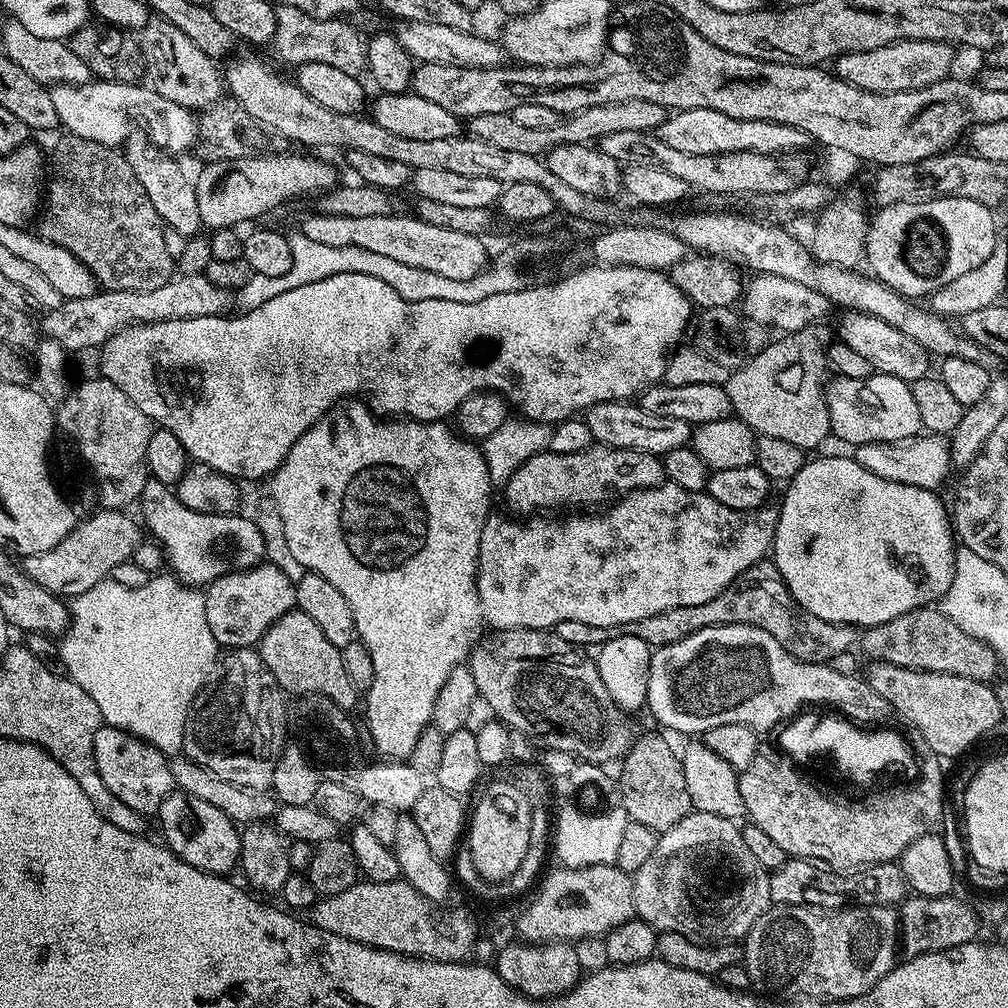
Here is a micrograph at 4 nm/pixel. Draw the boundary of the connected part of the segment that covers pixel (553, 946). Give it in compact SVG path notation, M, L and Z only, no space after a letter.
M515 942L508 944L504 949L497 951L494 956L494 967L501 978L509 984L513 990L532 1000L551 1000L554 996L562 996L565 992L576 987L582 979L582 969L578 962L578 954L575 947L568 942L541 942L535 946L527 942Z

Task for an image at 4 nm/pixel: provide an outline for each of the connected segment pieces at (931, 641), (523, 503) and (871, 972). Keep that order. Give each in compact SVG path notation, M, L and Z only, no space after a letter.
M936 606L915 608L906 614L898 614L898 618L890 618L890 622L863 629L858 648L868 655L869 661L881 660L919 672L954 674L985 682L995 681L996 671L1002 668L995 648L954 626L954 622L950 622L950 618L946 618L946 614Z
M593 446L578 454L558 454L551 450L538 453L517 469L503 485L509 513L534 514L538 508L568 508L571 504L615 502L639 488L656 488L665 483L664 461L649 452L630 448Z
M772 904L760 915L758 922L754 922L754 926L748 932L747 936L742 941L744 950L744 959L742 961L742 968L748 971L748 980L753 984L751 987L765 988L765 993L775 994L780 996L792 996L791 998L811 998L813 1001L825 1000L831 1002L833 1000L849 1000L855 996L866 994L872 987L882 978L886 978L886 974L890 974L890 970L896 967L898 963L898 945L900 943L900 918L897 909L892 906L885 906L882 904L870 904L867 906L844 906L841 912L828 912L832 910L821 910L816 906L809 906L807 904Z

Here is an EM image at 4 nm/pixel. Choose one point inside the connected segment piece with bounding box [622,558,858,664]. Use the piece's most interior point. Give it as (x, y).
(758, 597)

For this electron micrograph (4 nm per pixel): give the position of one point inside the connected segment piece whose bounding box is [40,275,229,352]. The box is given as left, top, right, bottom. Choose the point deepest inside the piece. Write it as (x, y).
(76, 324)

